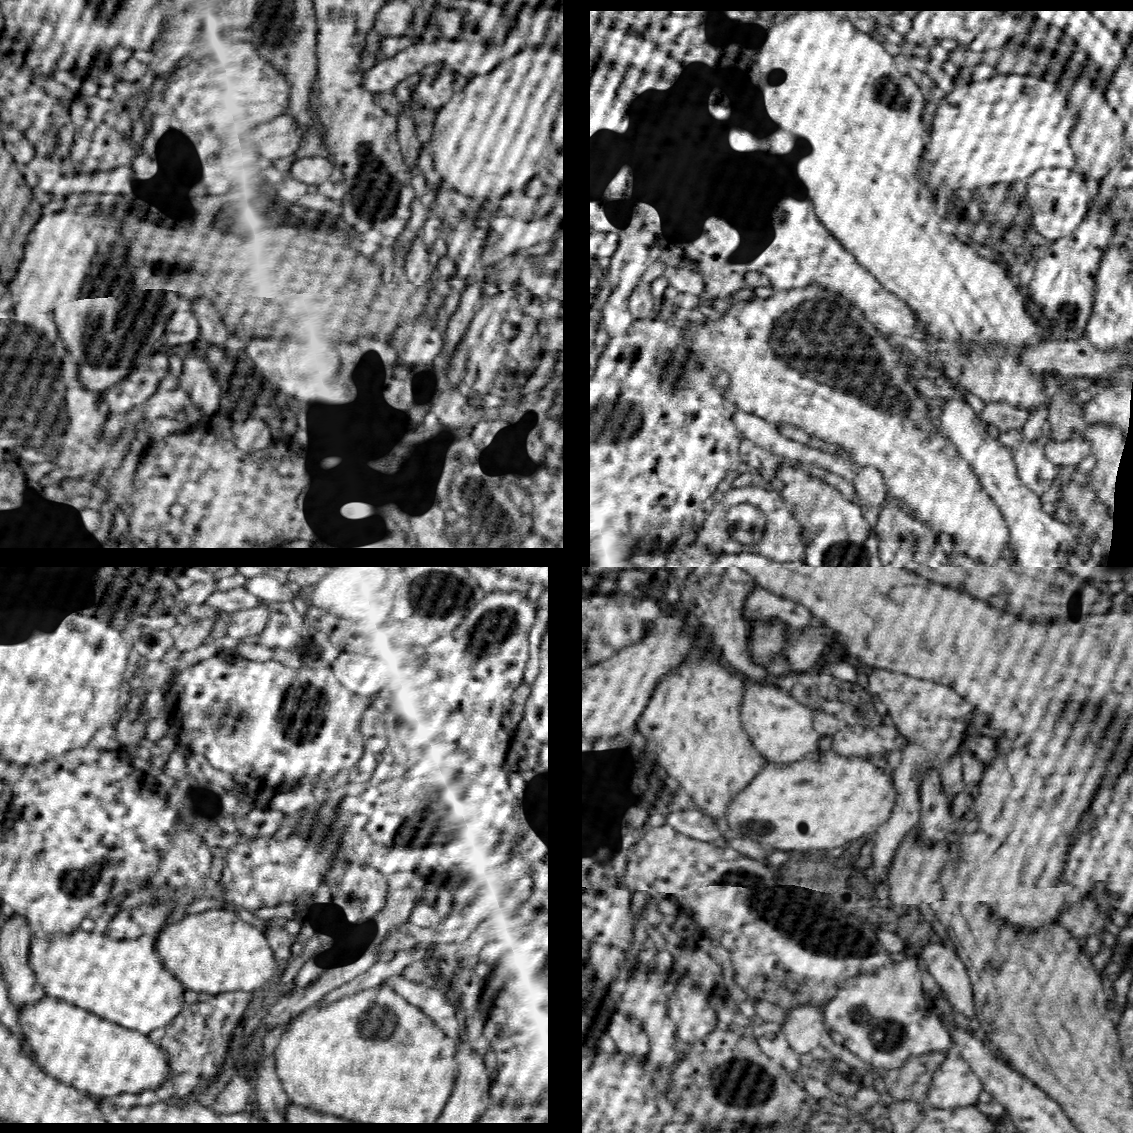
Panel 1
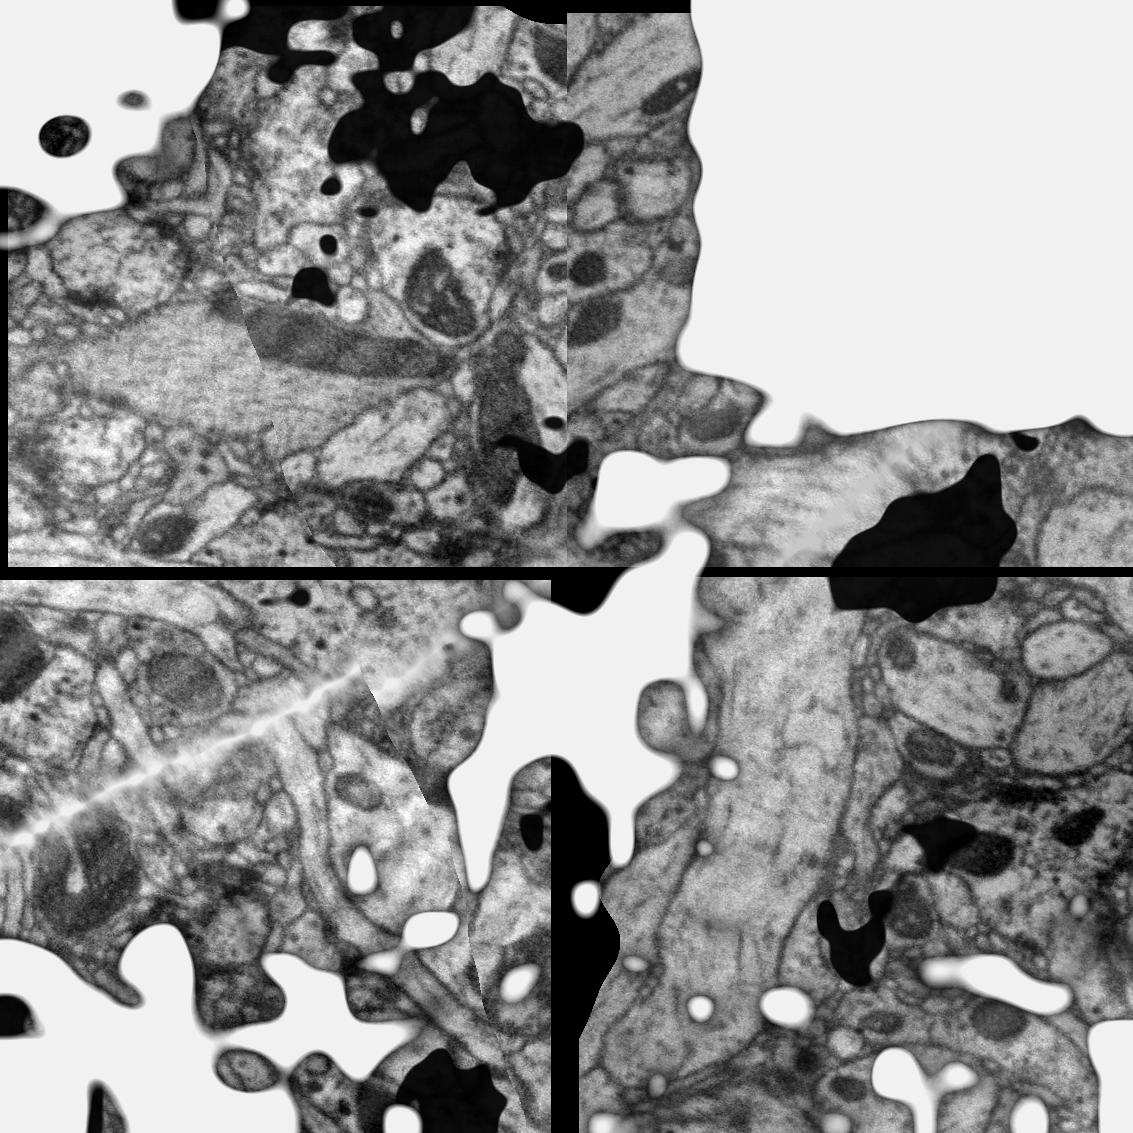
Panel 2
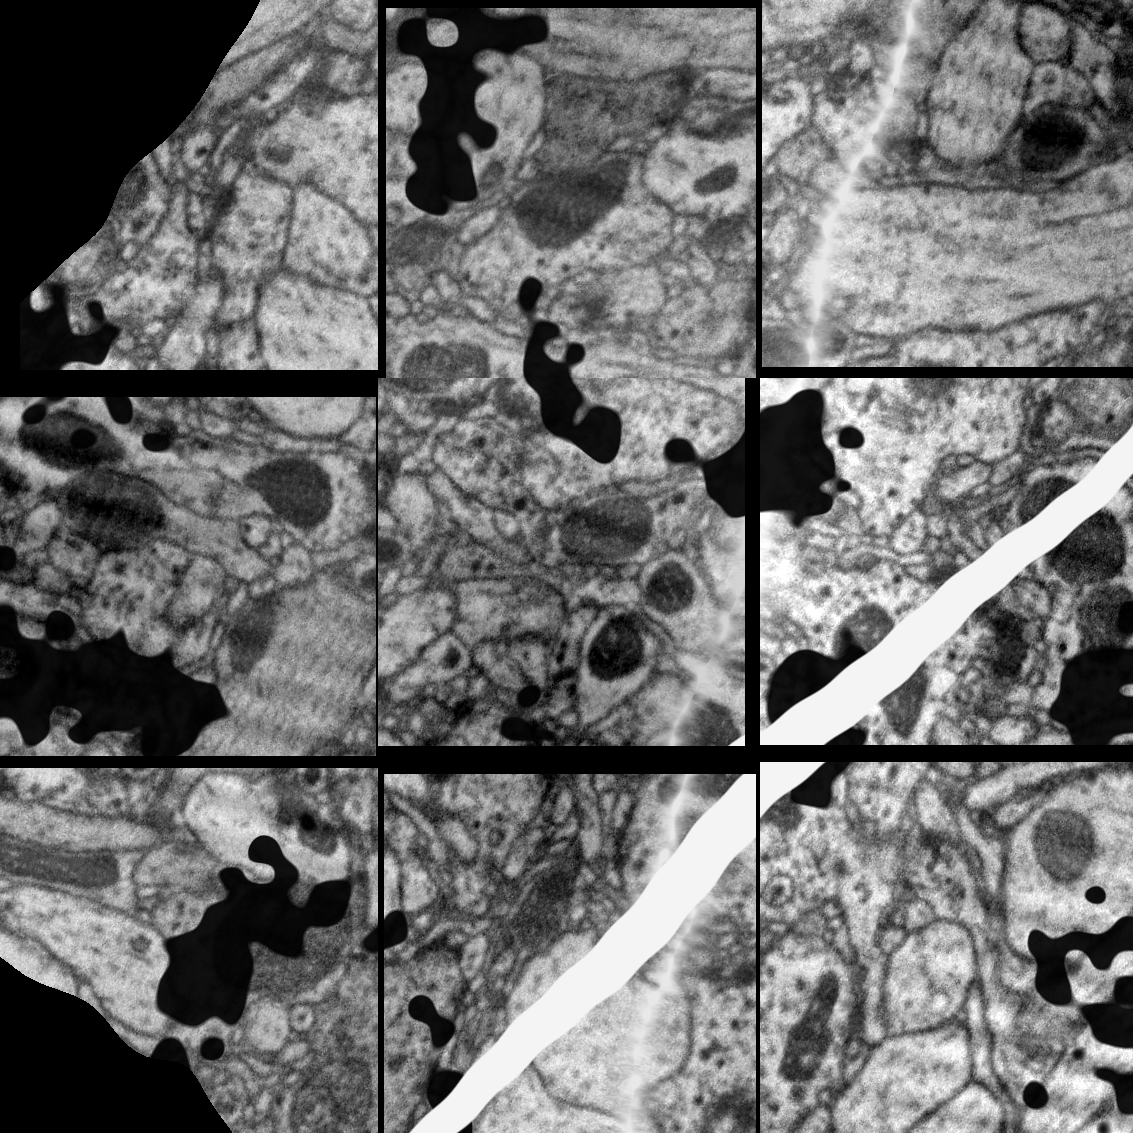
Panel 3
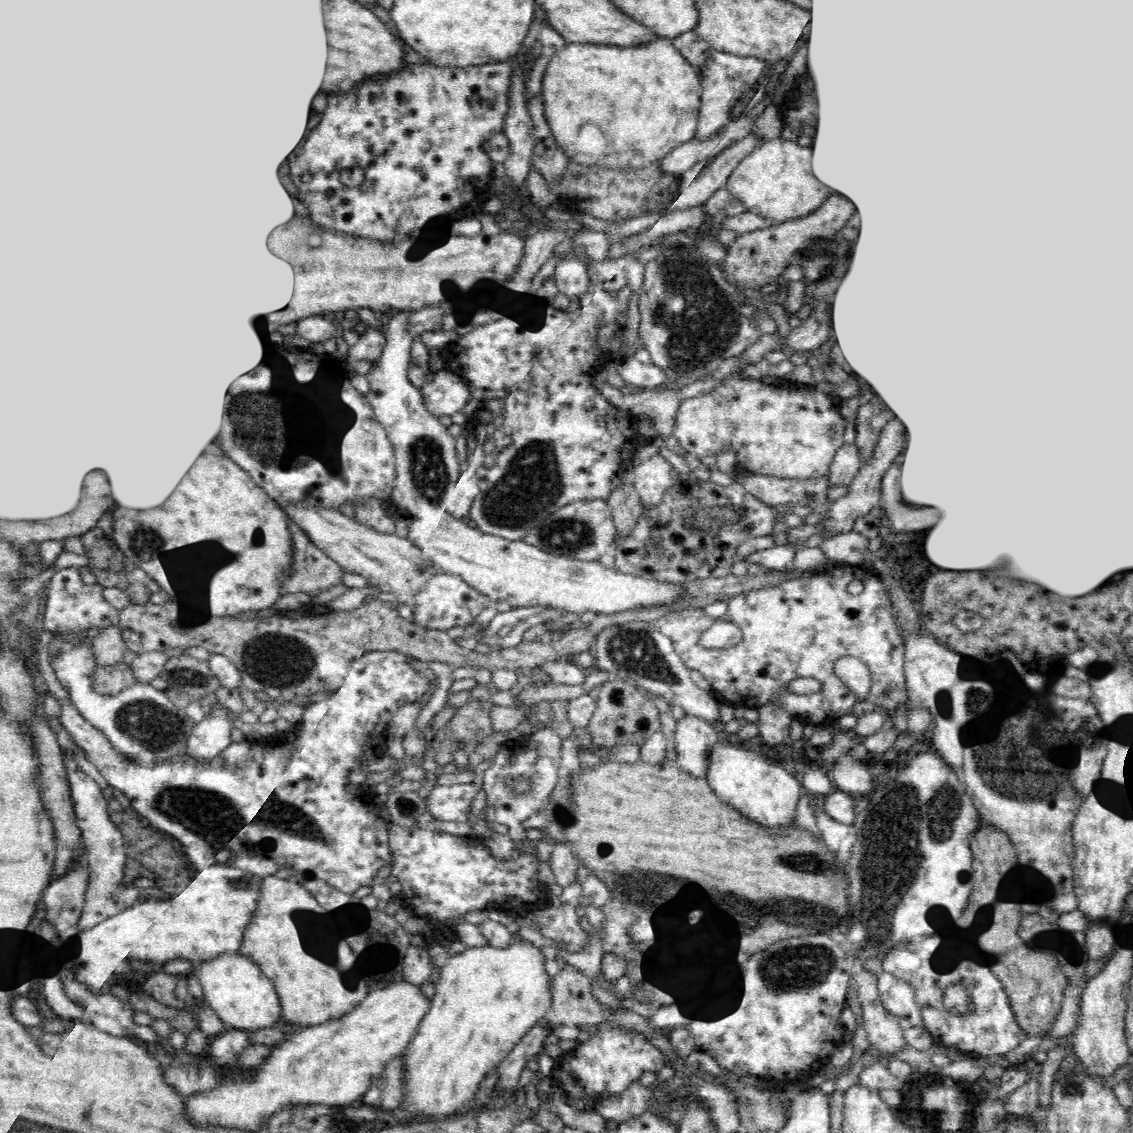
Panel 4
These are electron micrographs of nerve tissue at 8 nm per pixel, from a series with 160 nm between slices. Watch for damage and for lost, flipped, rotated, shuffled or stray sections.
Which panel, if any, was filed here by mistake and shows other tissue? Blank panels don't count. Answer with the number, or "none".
none

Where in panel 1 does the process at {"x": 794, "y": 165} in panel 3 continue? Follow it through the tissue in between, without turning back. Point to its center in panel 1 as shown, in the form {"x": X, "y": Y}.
{"x": 913, "y": 1081}

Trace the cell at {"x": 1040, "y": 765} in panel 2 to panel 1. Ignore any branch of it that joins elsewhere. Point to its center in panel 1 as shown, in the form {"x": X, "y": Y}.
{"x": 693, "y": 724}

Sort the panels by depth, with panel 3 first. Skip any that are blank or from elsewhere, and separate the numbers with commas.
3, 1, 4, 2

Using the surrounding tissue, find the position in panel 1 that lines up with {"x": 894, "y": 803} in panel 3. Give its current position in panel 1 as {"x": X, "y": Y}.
{"x": 343, "y": 851}

